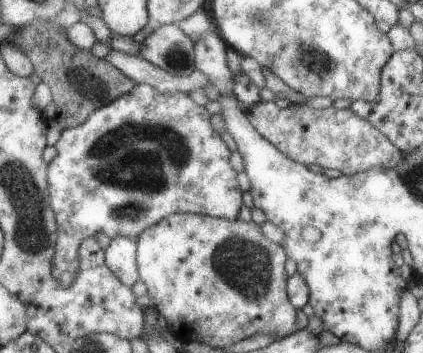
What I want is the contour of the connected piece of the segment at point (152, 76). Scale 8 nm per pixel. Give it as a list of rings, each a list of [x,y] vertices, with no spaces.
[[[112,51],[110,60],[126,77],[133,79],[137,84],[147,83],[161,91],[190,93],[193,89],[211,85],[209,77],[200,71],[194,71],[189,76],[175,76],[165,72],[161,67],[150,63],[140,56],[121,54],[121,51]]]

